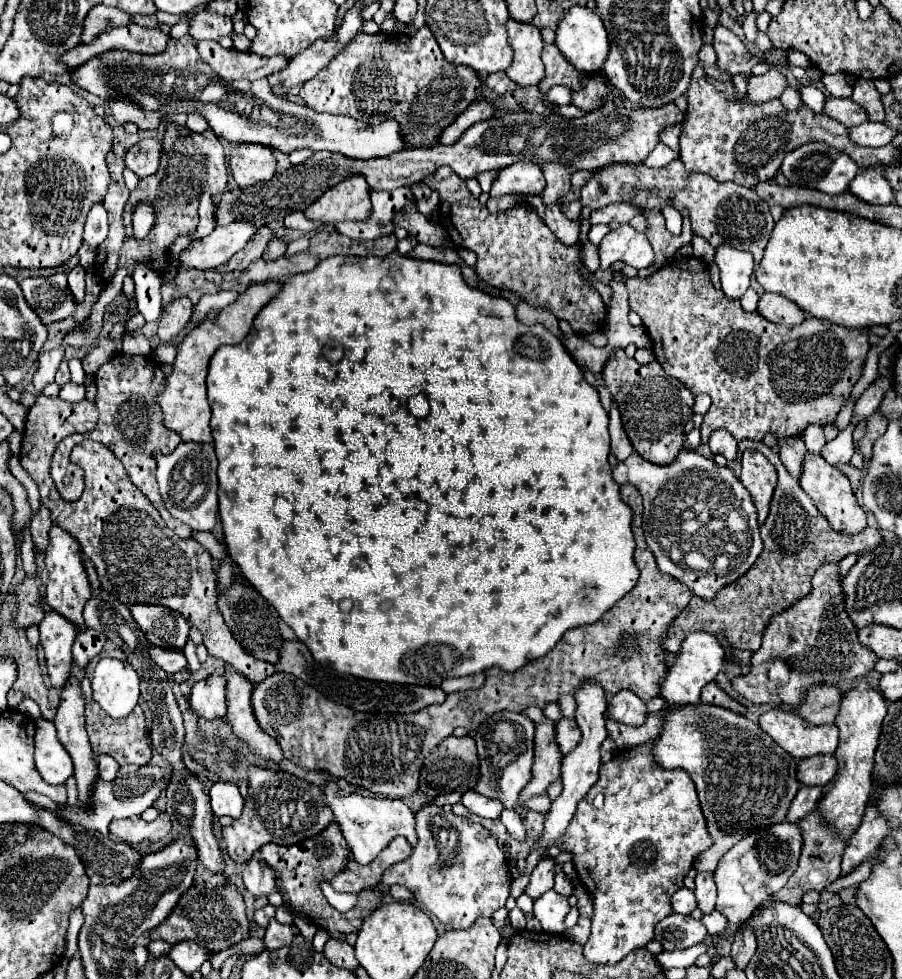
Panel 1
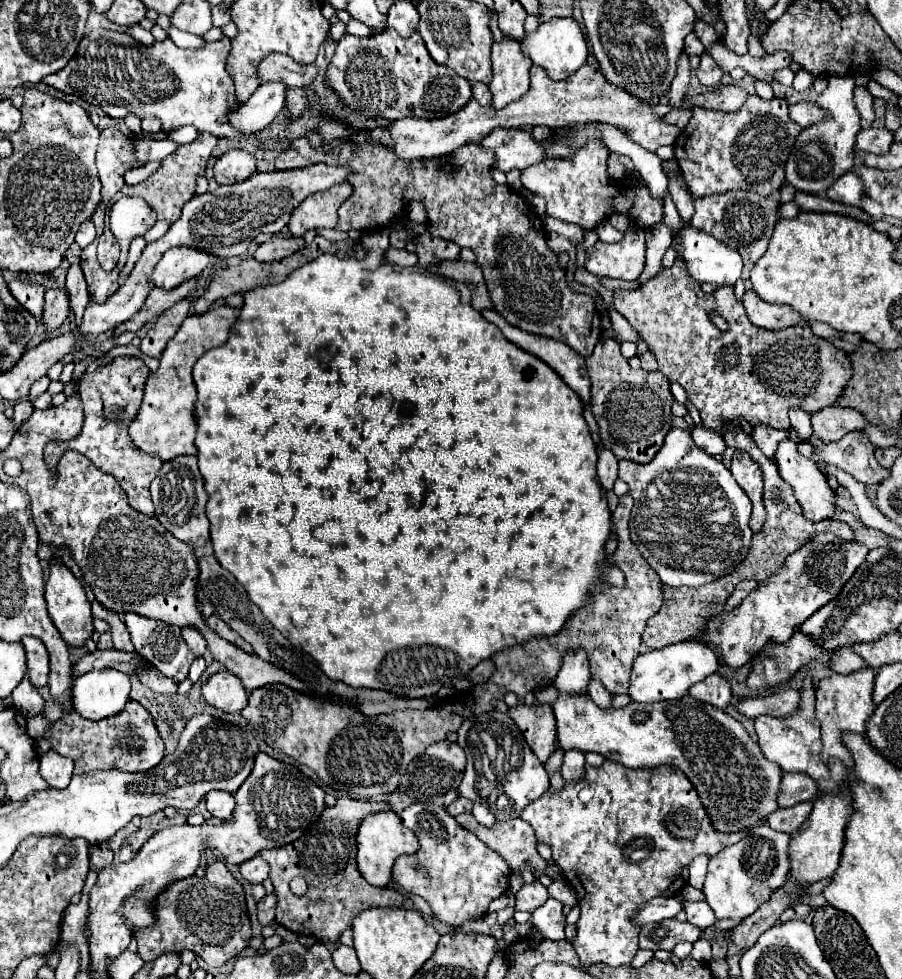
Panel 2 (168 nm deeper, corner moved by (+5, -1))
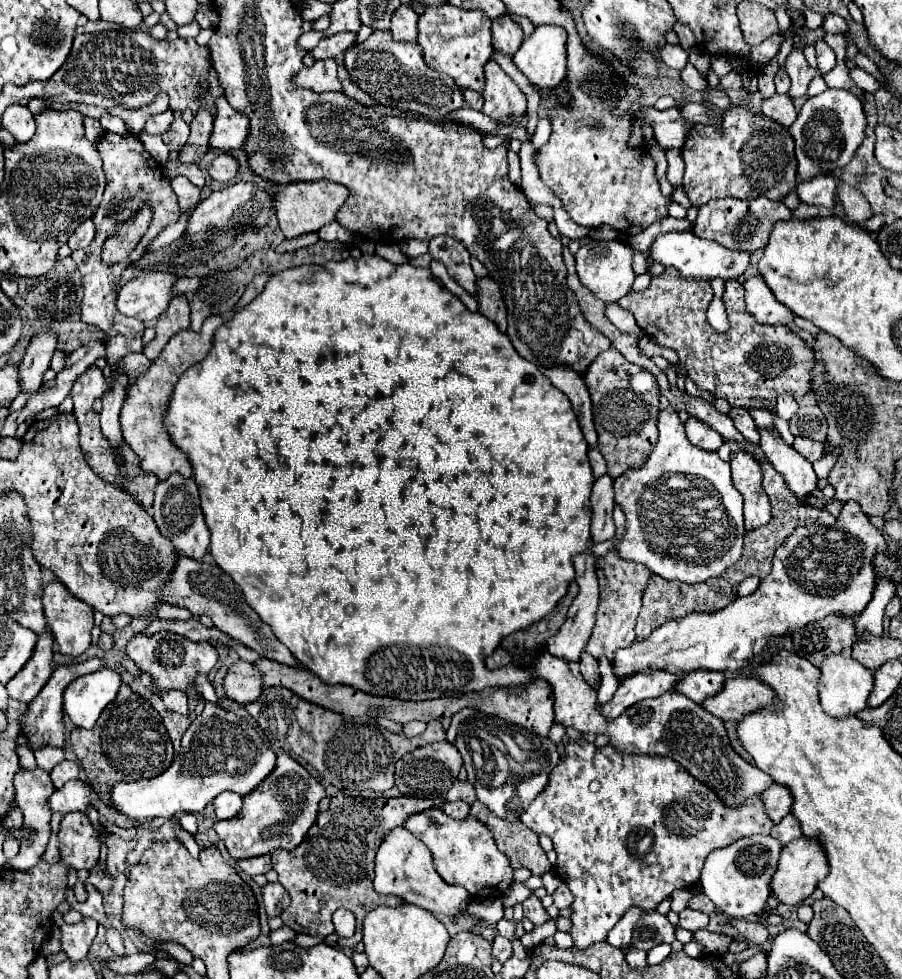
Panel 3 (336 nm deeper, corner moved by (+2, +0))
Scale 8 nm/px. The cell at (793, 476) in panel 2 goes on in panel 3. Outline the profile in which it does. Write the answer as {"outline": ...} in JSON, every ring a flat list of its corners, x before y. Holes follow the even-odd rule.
{"outline":[[759,428,759,434,761,434,759,446,763,454,773,464,773,468,785,478,785,484,791,488,795,496,805,498,813,490,817,490,819,478,807,458,803,458,797,450,787,446,775,430]]}

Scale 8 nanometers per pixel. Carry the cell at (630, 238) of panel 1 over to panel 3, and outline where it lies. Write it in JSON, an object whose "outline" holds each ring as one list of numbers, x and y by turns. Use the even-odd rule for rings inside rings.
{"outline":[[587,240,581,244,579,252,575,254,577,260,577,274,583,286,587,286,597,298,603,302,617,302,621,296,629,294,631,284,635,280,633,272,633,248,619,240,605,242,605,240]]}

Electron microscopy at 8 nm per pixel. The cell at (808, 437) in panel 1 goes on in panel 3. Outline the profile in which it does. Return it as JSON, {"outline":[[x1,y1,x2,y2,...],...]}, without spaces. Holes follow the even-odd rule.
{"outline":[[779,396,777,400,777,414,783,418,783,420,791,420,799,410,799,404,795,402,793,396]]}

